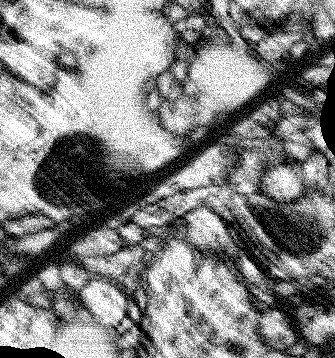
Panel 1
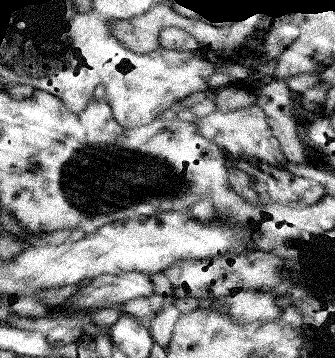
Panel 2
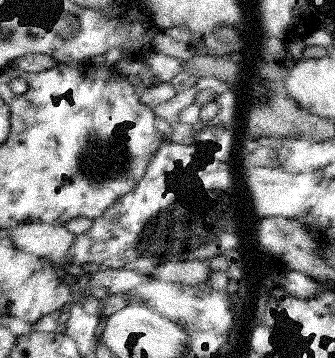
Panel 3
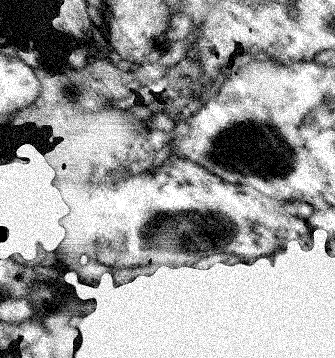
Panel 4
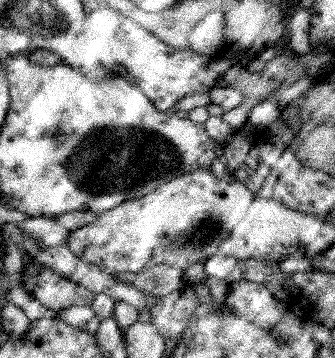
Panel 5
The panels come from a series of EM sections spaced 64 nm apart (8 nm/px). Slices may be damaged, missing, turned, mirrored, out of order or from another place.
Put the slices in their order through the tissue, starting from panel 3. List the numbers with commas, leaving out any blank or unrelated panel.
3, 4, 5, 1, 2

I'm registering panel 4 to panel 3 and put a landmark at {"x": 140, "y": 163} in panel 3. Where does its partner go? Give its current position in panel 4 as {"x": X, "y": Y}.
{"x": 216, "y": 160}

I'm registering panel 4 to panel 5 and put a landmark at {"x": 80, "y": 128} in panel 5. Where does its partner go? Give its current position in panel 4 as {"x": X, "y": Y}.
{"x": 285, "y": 118}

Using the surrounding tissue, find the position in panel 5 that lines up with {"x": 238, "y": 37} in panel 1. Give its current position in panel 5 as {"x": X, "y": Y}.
{"x": 308, "y": 63}

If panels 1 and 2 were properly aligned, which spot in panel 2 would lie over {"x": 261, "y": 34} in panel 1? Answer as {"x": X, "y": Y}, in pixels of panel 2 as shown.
{"x": 306, "y": 80}

